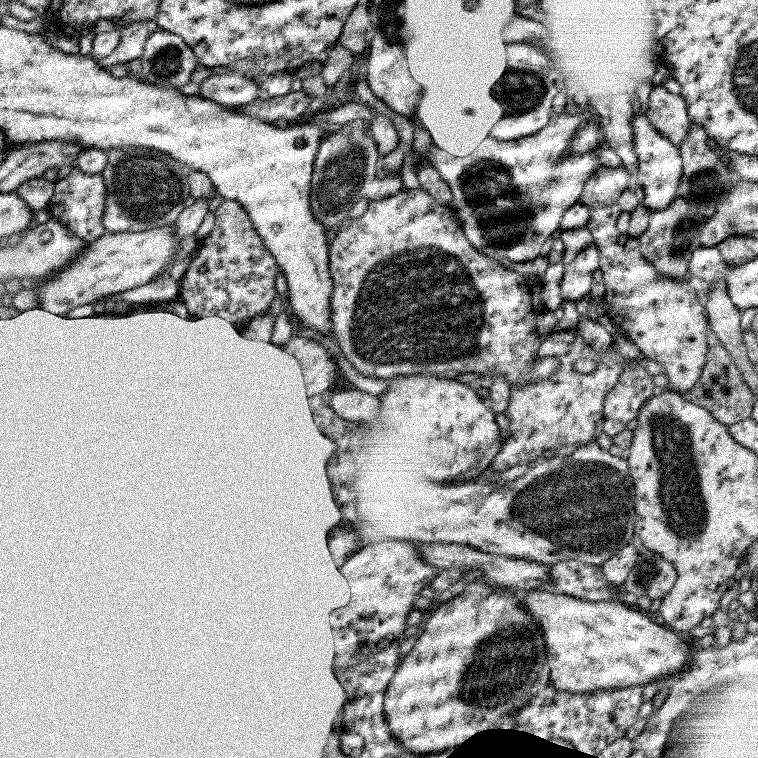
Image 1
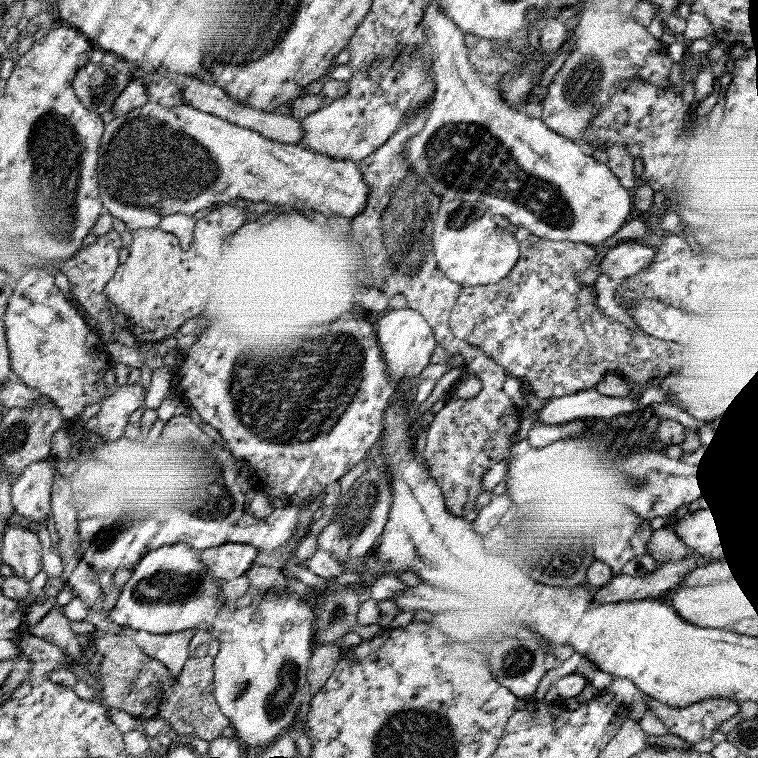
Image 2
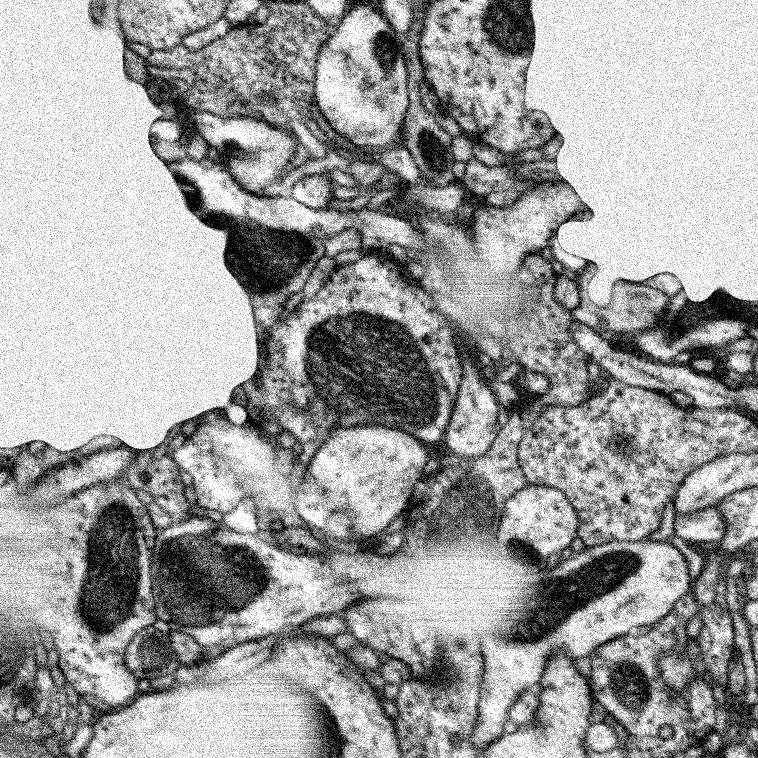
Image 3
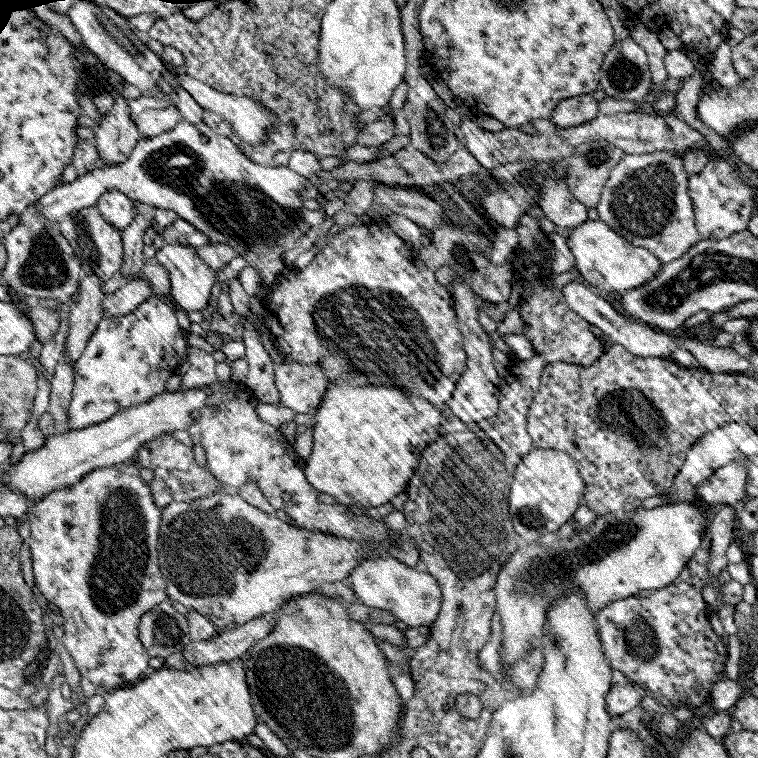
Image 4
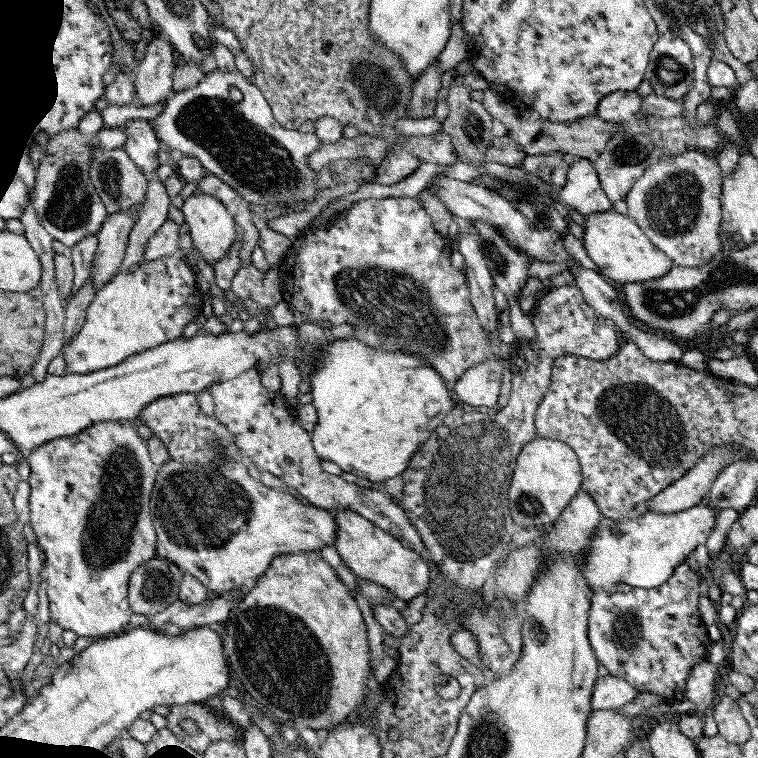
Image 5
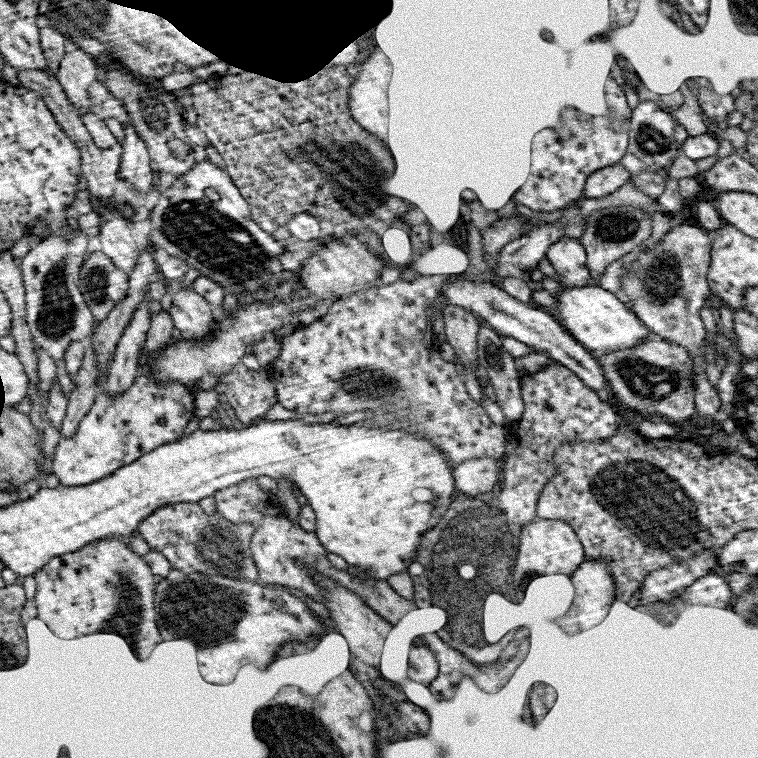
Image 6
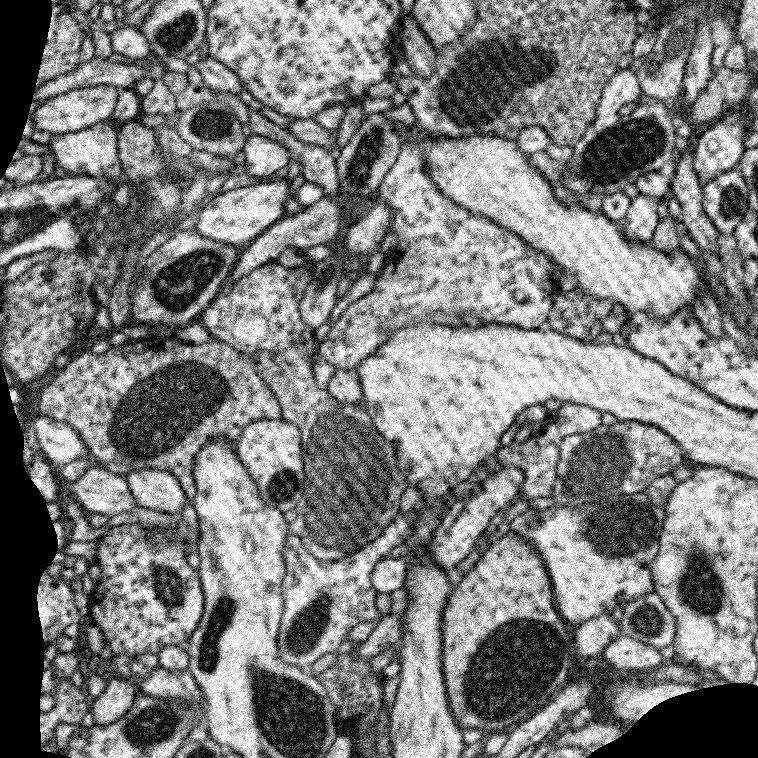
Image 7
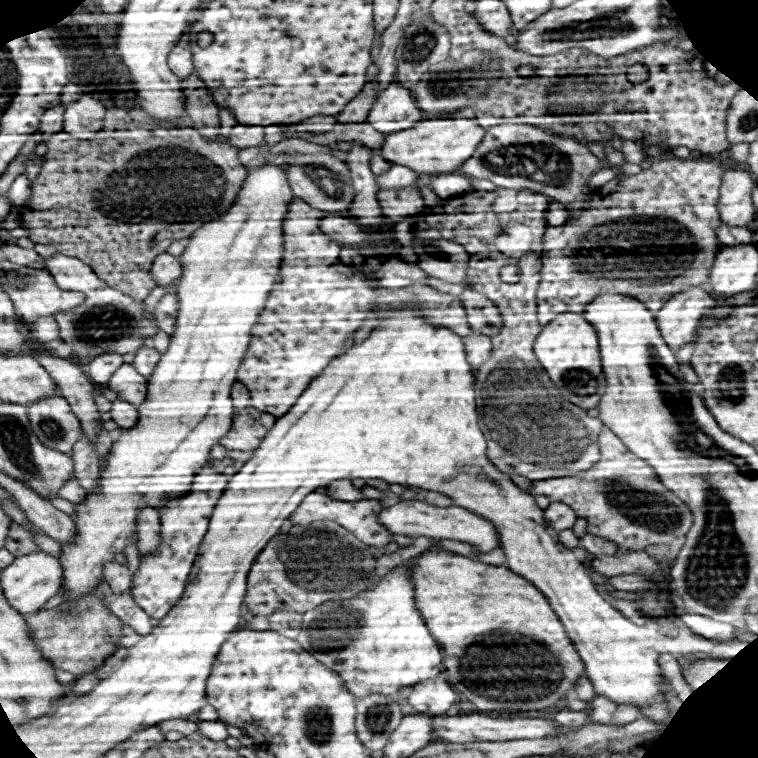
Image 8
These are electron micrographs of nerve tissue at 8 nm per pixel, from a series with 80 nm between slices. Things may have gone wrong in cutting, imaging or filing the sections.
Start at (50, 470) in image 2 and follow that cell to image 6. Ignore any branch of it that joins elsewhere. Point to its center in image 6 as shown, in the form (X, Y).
(117, 240)

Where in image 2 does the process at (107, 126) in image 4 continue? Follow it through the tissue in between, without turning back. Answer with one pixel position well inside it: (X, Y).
(23, 550)

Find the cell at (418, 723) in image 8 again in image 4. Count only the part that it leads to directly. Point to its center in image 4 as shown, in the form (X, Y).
(235, 644)

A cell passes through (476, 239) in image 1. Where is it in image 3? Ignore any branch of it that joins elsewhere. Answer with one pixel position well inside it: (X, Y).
(268, 247)

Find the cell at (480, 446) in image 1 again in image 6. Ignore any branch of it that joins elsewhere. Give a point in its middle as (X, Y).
(377, 490)

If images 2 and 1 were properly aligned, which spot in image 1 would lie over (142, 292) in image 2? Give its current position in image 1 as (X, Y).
(577, 380)

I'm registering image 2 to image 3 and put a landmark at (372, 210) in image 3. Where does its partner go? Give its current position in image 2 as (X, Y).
(285, 546)

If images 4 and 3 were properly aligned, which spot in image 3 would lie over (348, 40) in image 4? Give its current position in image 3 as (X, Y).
(351, 70)

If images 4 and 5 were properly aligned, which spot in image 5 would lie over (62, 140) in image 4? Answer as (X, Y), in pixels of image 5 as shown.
(97, 85)

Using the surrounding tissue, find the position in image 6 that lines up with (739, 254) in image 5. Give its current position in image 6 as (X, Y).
(727, 324)

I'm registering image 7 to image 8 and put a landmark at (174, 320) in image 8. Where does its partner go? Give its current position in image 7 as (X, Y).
(565, 185)

